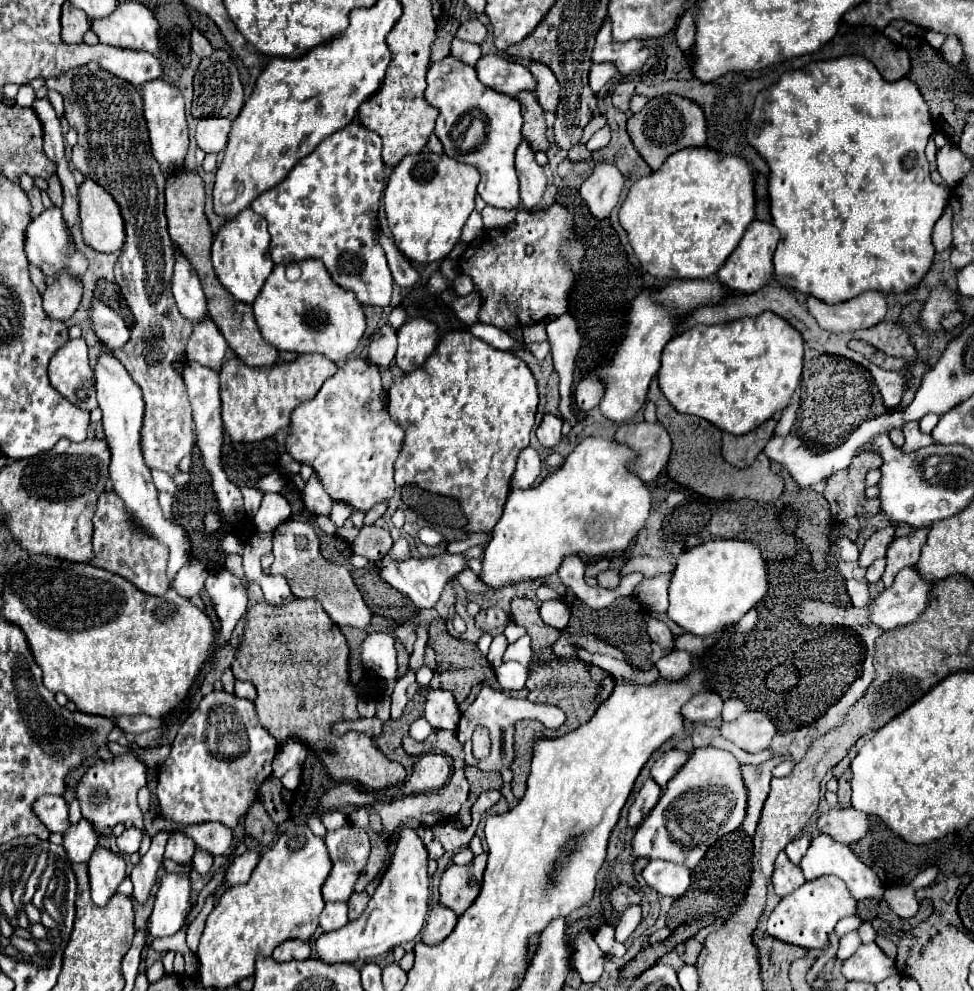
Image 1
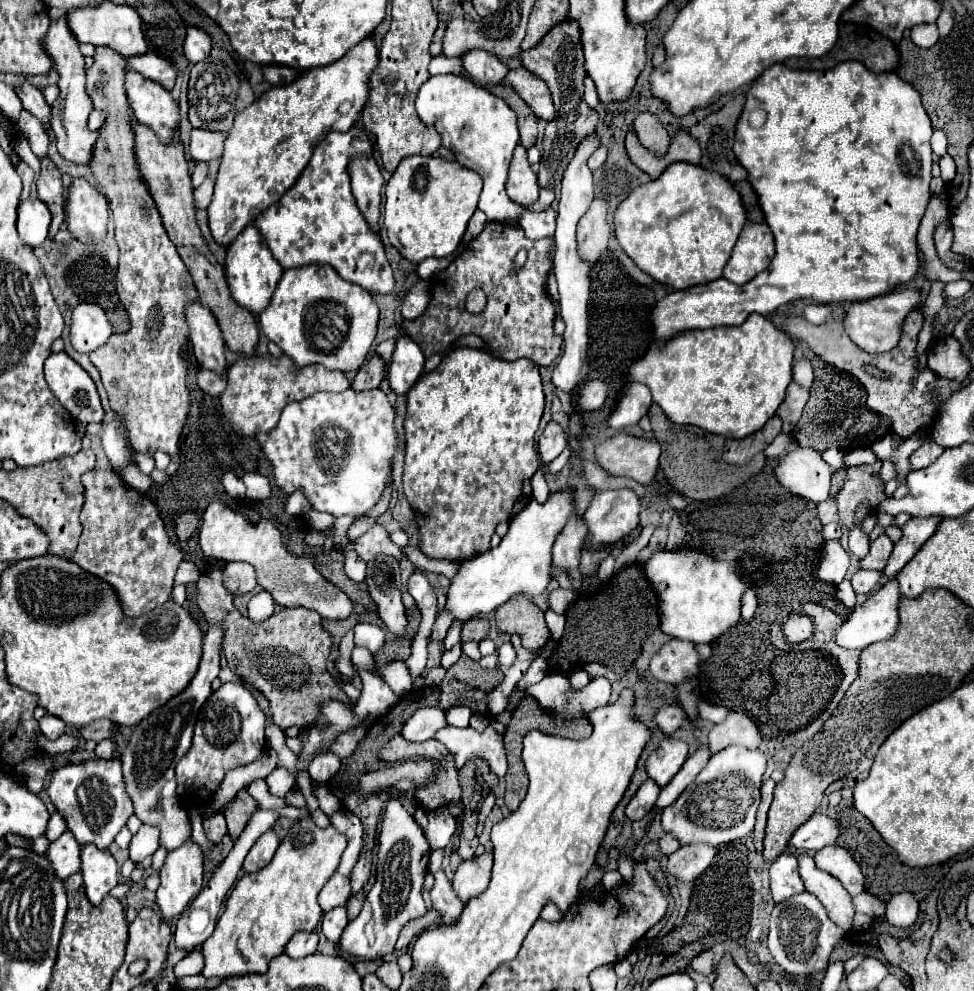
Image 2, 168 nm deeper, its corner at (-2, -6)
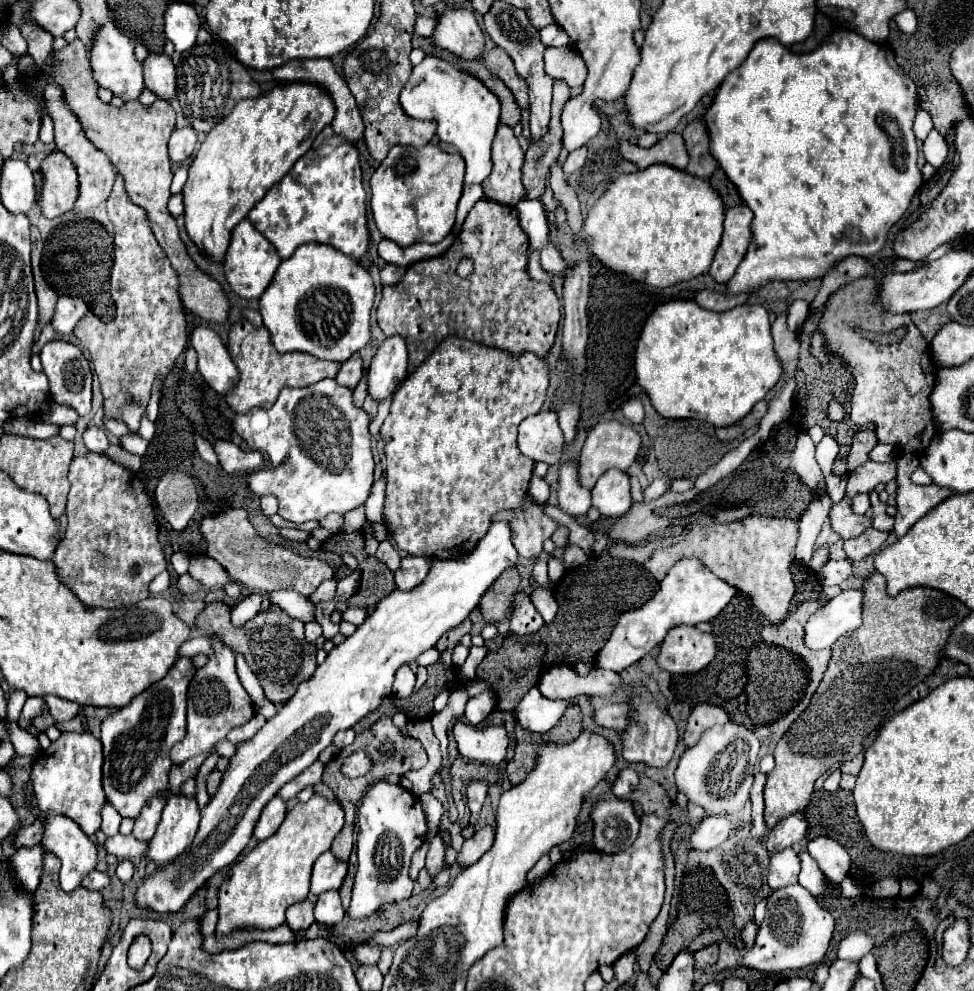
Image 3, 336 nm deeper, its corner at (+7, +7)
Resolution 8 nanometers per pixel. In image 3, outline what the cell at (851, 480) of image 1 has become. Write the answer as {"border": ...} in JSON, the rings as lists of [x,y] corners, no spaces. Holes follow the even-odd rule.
{"border":[[[862,430],[862,432],[856,432],[854,434],[854,440],[852,440],[852,448],[850,448],[850,454],[846,458],[846,466],[848,466],[848,472],[856,470],[858,466],[866,464],[870,458],[870,450],[876,446],[878,438],[874,434],[874,430]]]}

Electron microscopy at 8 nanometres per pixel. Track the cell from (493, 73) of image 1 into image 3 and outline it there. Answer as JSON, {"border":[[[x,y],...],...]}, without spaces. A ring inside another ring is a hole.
{"border":[[[446,8],[438,18],[434,42],[462,60],[478,60],[484,52],[484,32],[472,10]]]}

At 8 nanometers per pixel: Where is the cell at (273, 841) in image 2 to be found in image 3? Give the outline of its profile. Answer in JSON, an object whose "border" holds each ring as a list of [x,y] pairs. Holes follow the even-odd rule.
{"border":[[[272,798],[272,802],[268,802],[268,806],[264,806],[264,810],[262,810],[262,814],[260,814],[260,818],[258,818],[256,826],[254,826],[252,838],[256,842],[262,842],[262,840],[270,838],[280,828],[280,824],[284,820],[284,814],[286,814],[284,800]]]}

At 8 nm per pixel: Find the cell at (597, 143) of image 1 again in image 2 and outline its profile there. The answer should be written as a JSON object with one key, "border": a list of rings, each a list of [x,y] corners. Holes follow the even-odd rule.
{"border":[[[601,145],[601,147],[599,147],[599,149],[589,157],[587,165],[589,165],[591,171],[595,171],[595,169],[599,169],[599,167],[605,163],[605,159],[607,159],[607,149]]]}

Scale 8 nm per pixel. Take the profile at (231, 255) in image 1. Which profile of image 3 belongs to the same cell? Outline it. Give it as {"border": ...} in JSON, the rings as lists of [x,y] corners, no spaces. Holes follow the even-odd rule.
{"border":[[[244,218],[234,230],[232,230],[232,238],[230,238],[230,246],[226,250],[224,256],[224,272],[226,272],[226,280],[230,284],[230,288],[242,296],[242,298],[260,298],[262,292],[268,288],[280,258],[278,254],[272,250],[274,246],[252,226],[252,222],[248,218]]]}

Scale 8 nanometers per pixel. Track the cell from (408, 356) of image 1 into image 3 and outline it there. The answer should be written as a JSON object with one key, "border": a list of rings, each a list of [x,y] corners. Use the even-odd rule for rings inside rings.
{"border":[[[390,336],[378,348],[370,372],[368,372],[368,394],[376,400],[384,400],[394,392],[400,380],[408,372],[408,348],[404,338]]]}

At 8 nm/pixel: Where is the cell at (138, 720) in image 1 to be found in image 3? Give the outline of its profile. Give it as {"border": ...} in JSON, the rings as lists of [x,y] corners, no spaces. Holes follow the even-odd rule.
{"border":[[[44,698],[44,700],[56,722],[74,720],[80,712],[80,704],[76,704],[76,702],[64,702],[62,698]]]}

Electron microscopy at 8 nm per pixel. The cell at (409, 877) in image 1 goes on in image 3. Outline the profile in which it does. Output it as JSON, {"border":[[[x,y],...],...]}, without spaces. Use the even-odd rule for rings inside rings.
{"border":[[[380,780],[364,794],[358,810],[358,824],[358,872],[346,914],[352,920],[368,920],[376,916],[380,906],[402,902],[412,896],[412,878],[408,876],[410,858],[424,842],[426,818],[418,796],[406,792],[402,786]]]}

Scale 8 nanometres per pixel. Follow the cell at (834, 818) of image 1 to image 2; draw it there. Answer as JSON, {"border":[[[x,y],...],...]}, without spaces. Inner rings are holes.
{"border":[[[815,813],[807,819],[791,837],[791,847],[801,851],[819,851],[827,845],[833,845],[839,835],[839,823],[827,815]]]}

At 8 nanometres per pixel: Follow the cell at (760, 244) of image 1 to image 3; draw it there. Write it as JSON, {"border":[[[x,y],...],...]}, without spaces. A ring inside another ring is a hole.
{"border":[[[734,206],[726,210],[722,242],[710,266],[710,276],[718,284],[728,282],[746,256],[748,246],[752,244],[752,218],[754,216],[748,206]]]}

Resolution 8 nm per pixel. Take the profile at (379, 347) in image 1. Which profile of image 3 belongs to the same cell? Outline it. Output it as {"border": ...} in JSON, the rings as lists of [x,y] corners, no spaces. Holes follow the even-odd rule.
{"border":[[[354,354],[352,358],[348,358],[346,362],[342,362],[340,372],[336,374],[336,382],[342,386],[352,386],[356,388],[358,380],[362,376],[362,360],[358,354]]]}

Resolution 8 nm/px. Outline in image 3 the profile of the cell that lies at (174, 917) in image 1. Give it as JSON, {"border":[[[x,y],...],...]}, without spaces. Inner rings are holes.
{"border":[[[180,794],[168,796],[168,802],[162,812],[162,820],[154,838],[150,840],[148,858],[156,866],[164,868],[172,864],[182,852],[192,846],[200,822],[200,810],[196,800]]]}

